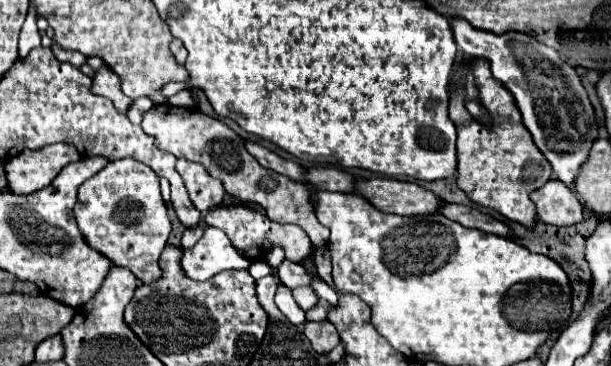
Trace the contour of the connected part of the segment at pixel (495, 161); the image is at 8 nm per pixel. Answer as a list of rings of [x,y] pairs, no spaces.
[[[473,61],[469,67],[459,67],[459,73],[471,71],[475,77],[475,85],[481,93],[483,107],[493,117],[493,127],[485,127],[479,121],[475,121],[469,111],[465,109],[465,91],[463,87],[457,87],[455,93],[451,93],[449,103],[449,117],[455,123],[459,137],[457,137],[457,187],[477,205],[495,209],[503,217],[525,225],[527,229],[533,229],[537,223],[537,211],[529,195],[537,189],[541,189],[551,179],[549,161],[541,155],[541,151],[533,145],[533,139],[529,137],[529,131],[521,125],[521,115],[517,105],[513,105],[513,95],[501,87],[497,79],[489,73],[487,61]]]

